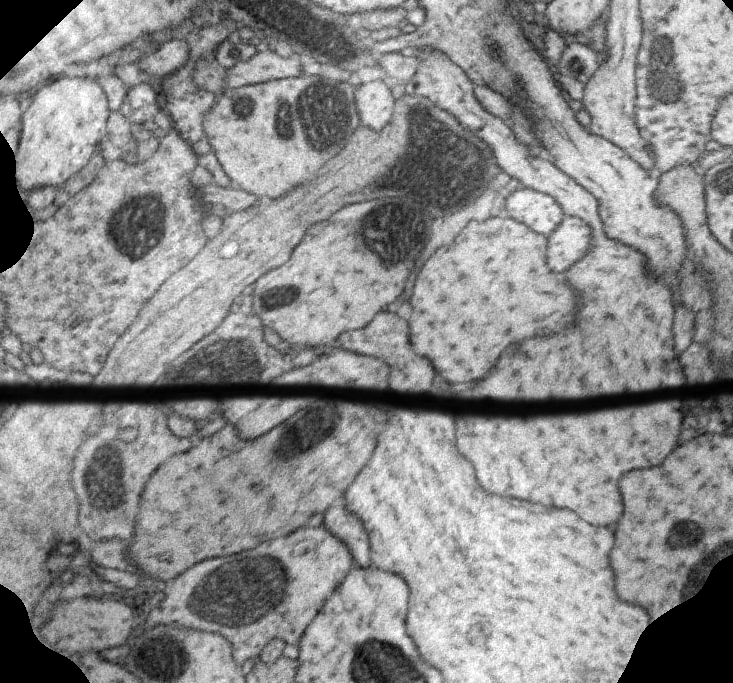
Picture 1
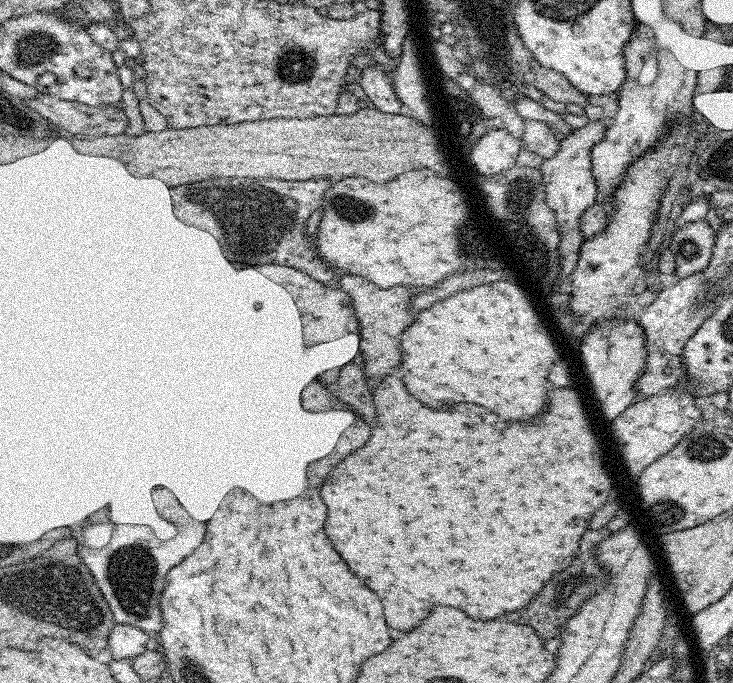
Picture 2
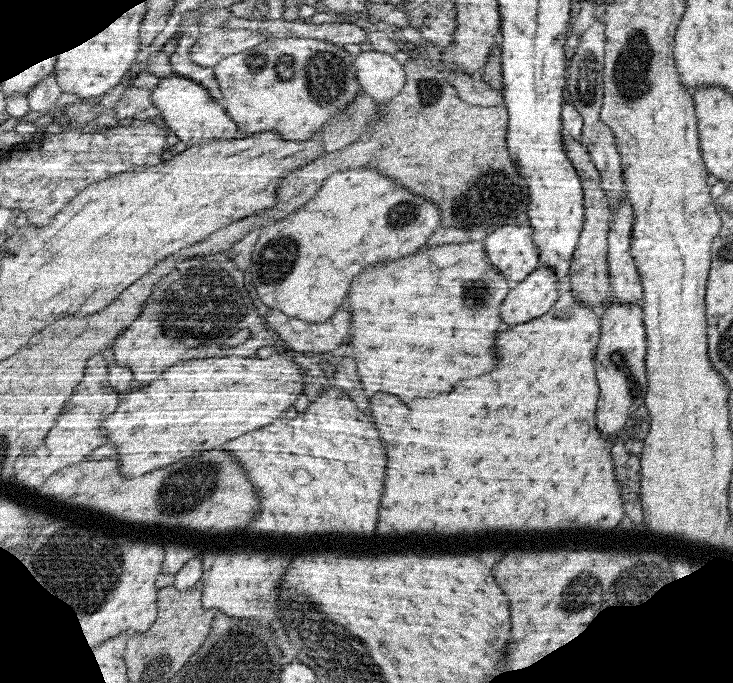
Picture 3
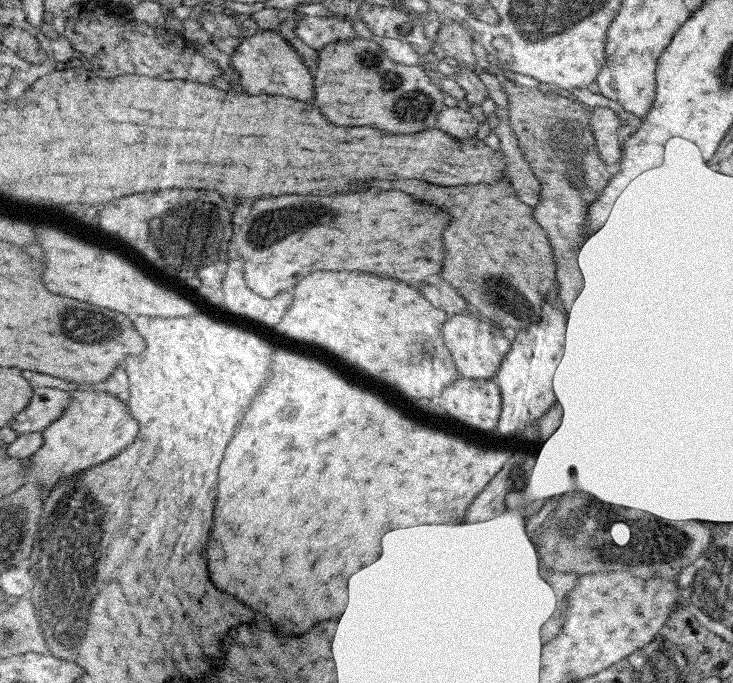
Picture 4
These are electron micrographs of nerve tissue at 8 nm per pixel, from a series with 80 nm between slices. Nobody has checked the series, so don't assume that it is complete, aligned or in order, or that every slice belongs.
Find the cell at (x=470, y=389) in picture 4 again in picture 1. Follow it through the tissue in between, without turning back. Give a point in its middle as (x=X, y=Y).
(x=571, y=240)

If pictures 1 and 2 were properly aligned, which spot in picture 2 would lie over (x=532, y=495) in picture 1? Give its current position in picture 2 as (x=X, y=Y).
(x=358, y=567)

